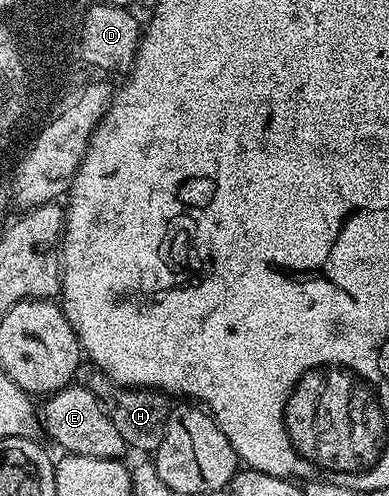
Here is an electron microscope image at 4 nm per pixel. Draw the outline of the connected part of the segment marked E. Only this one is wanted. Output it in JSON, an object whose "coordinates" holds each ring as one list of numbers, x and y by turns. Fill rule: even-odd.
{"coordinates":[[70,385,44,400,45,408,40,408,39,419,46,431,70,455,86,455,100,459,121,459,127,448,119,429,111,425,111,417,101,408,101,402,86,387]]}

